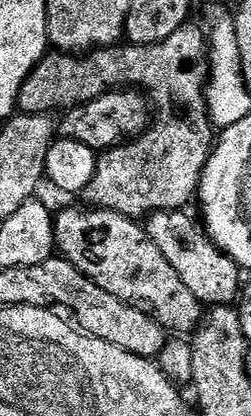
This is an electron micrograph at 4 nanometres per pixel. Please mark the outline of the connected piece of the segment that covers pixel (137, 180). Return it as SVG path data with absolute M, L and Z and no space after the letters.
M193 23L178 28L168 39L151 45L115 43L105 49L96 49L85 55L71 55L65 51L50 51L40 64L24 79L18 92L18 113L53 114L53 109L65 111L75 105L83 105L100 95L119 87L133 87L139 91L158 89L152 97L156 116L152 124L133 141L107 149L98 158L98 166L84 194L85 204L96 209L112 209L131 219L146 219L152 213L182 211L196 197L206 160L216 144L216 129L210 124L206 111L206 87L208 84L208 37Z

